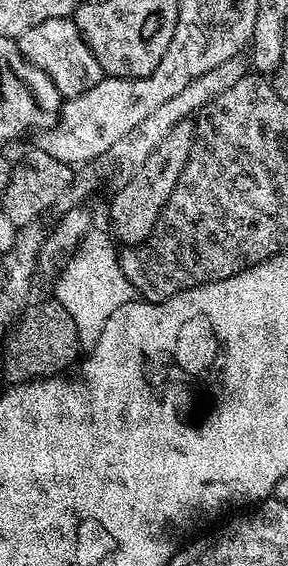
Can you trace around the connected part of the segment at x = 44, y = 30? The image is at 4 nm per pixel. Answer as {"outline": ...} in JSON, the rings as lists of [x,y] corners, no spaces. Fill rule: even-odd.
{"outline":[[[56,16],[29,28],[18,38],[17,46],[37,69],[44,70],[51,77],[52,84],[64,94],[64,99],[78,97],[100,77],[99,62],[91,55],[91,50],[80,37],[79,30],[70,17]]]}

